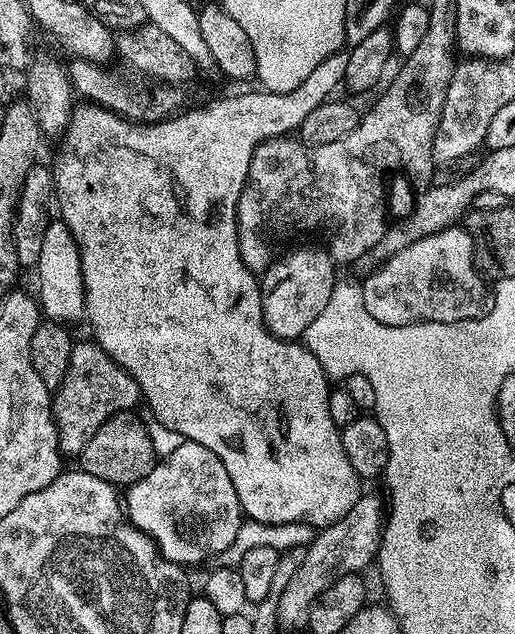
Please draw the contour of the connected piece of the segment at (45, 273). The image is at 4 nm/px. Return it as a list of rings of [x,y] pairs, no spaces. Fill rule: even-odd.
[[[50,220],[47,232],[43,232],[43,248],[39,251],[39,260],[35,267],[37,273],[37,290],[35,297],[40,305],[41,313],[50,322],[70,324],[85,318],[85,285],[83,284],[83,264],[79,256],[79,248],[75,244],[75,236],[71,236],[71,228],[63,221]]]

